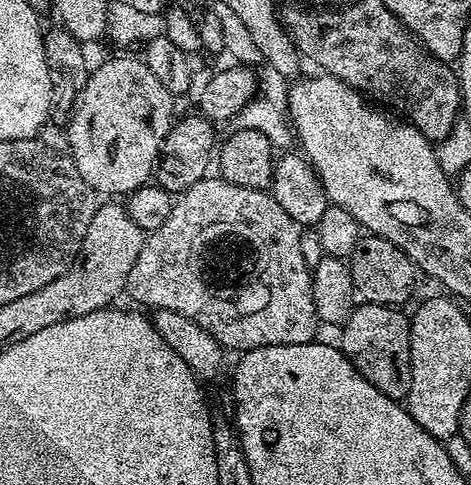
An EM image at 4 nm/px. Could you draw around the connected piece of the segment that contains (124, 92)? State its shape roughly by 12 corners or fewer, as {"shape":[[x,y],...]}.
{"shape":[[140,56],[88,74],[67,126],[97,194],[150,184],[175,120]]}

